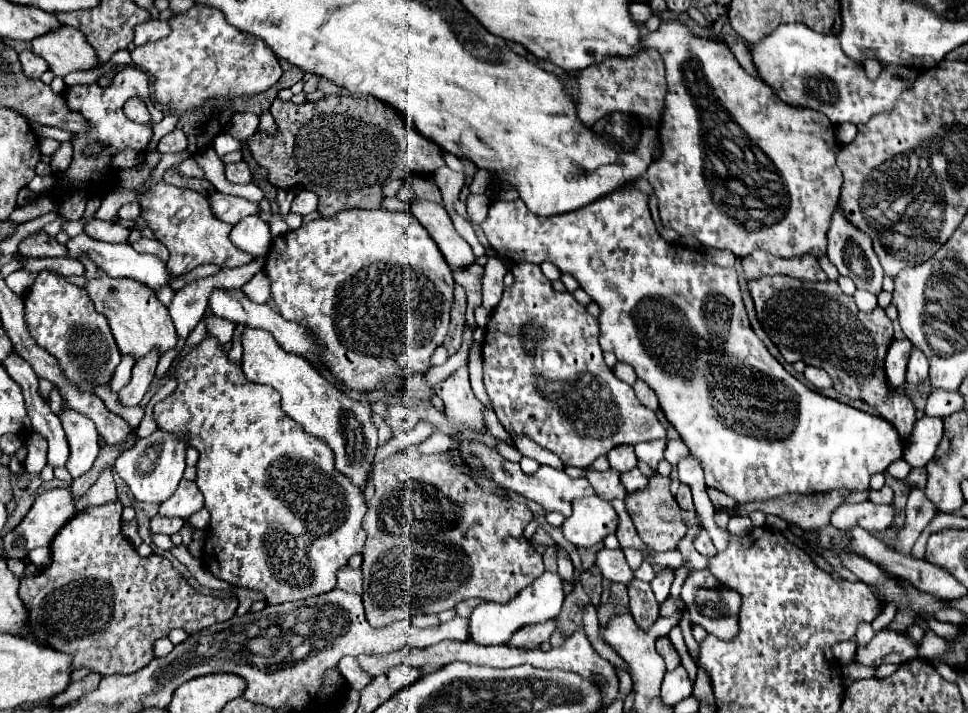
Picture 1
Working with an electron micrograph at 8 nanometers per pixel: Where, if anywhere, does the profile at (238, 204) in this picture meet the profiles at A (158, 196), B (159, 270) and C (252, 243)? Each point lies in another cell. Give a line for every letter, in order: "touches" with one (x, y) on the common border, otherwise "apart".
A: touches (214, 214)
B: apart
C: touches (245, 217)

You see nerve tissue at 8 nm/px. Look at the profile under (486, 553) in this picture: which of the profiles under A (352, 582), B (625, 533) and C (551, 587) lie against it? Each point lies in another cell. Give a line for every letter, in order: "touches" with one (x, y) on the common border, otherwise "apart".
A: touches (362, 581)
B: apart
C: touches (515, 595)

